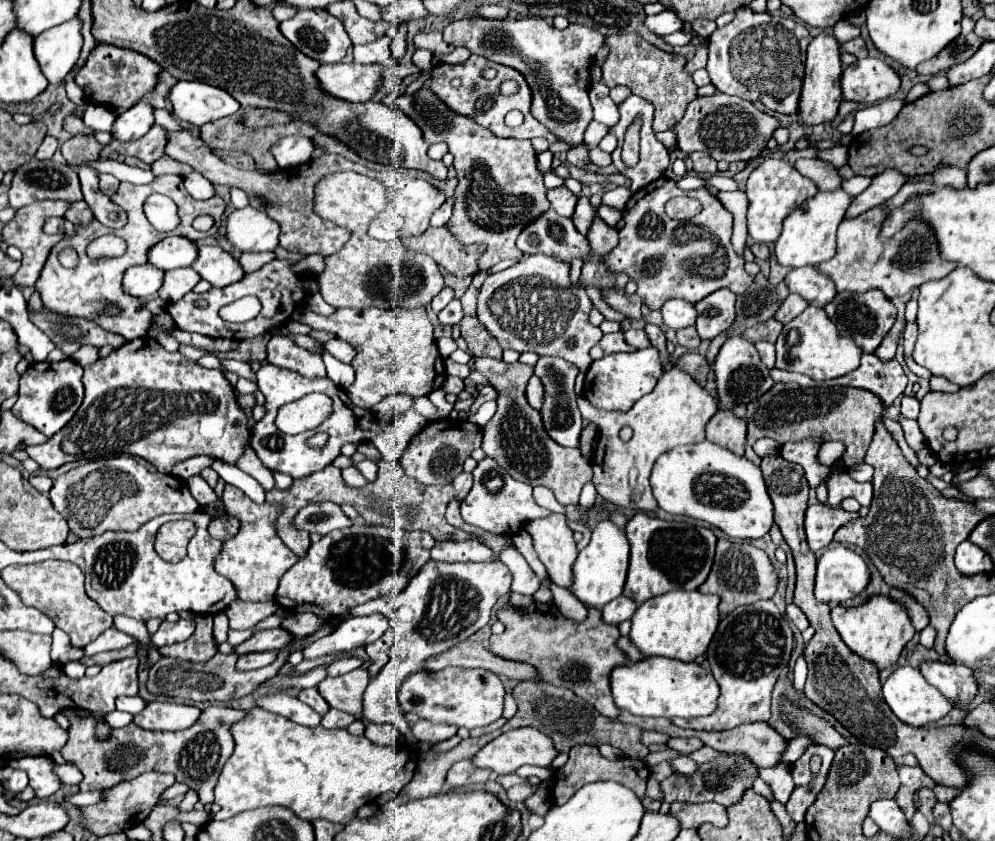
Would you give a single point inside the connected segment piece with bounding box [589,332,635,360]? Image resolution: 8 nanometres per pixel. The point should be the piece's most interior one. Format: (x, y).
(610, 343)

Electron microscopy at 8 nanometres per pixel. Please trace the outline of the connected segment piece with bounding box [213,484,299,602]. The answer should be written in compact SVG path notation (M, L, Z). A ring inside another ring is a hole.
M231 484L225 486L223 504L225 504L227 514L237 516L237 520L241 522L241 528L235 538L223 542L223 548L217 554L217 560L213 566L217 568L219 574L227 576L229 580L233 580L233 584L237 584L239 600L247 600L247 602L273 600L281 576L299 560L277 536L275 520L281 510L267 502L261 506L251 502L239 488Z

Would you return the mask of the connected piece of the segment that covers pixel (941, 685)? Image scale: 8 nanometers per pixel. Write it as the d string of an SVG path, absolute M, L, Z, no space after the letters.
M923 660L919 664L919 670L931 686L939 688L957 706L969 704L977 694L973 672L967 666L947 664L939 660Z

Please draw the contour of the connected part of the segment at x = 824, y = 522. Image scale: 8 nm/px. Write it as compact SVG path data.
M815 504L809 506L805 512L805 532L807 542L813 552L829 546L833 534L849 520L859 518L859 514L849 514L843 508L833 508L829 504Z

